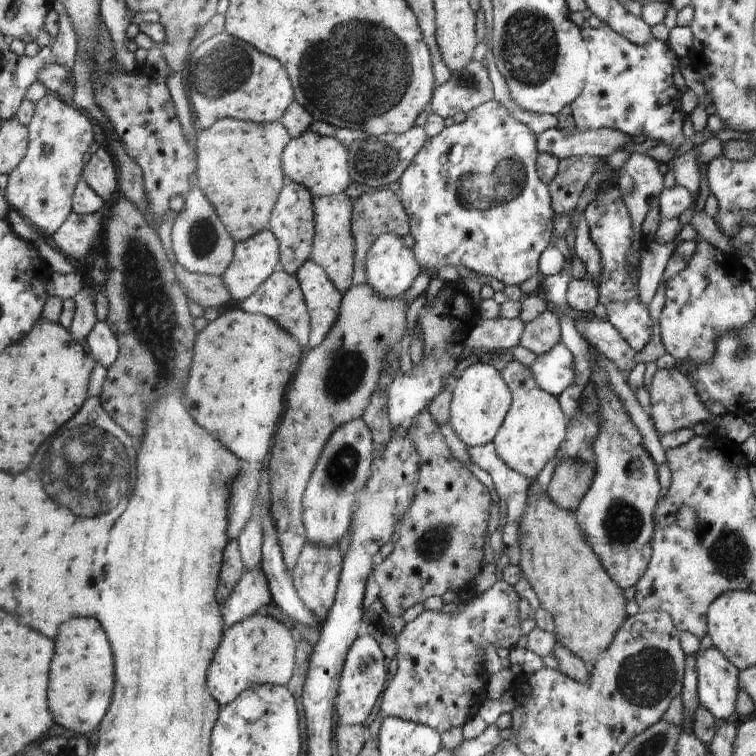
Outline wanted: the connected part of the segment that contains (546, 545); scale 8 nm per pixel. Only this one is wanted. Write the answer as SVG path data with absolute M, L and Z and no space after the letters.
M528 488L528 506L522 512L520 520L520 558L517 565L534 590L541 607L552 614L555 624L555 639L584 661L590 671L592 666L610 648L618 628L626 620L626 598L624 588L616 583L600 562L599 555L594 554L592 547L586 542L578 524L576 516L564 510L557 503L552 502L547 492L536 493Z

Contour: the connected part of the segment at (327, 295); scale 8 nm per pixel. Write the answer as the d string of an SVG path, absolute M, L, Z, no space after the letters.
M306 260L295 272L310 312L310 349L322 345L334 328L342 308L343 292L328 278L327 271L313 260Z

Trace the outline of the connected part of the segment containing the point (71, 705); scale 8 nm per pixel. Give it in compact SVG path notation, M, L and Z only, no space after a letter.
M76 618L55 638L56 662L52 662L52 714L56 724L72 730L76 736L98 728L114 690L114 656L110 642L94 618Z

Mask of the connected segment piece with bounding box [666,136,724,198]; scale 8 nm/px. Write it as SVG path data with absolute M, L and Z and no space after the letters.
M712 136L703 144L695 146L694 150L686 152L672 158L666 163L668 170L672 170L676 178L676 184L686 188L696 198L700 192L700 180L702 169L706 170L706 164L709 165L714 158L722 156L724 146L723 142Z

